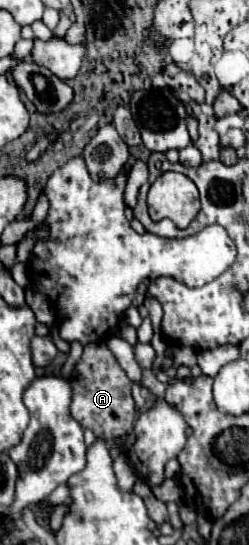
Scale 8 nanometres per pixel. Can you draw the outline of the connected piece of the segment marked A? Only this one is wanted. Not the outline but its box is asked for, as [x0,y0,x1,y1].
[70,342,136,442]

